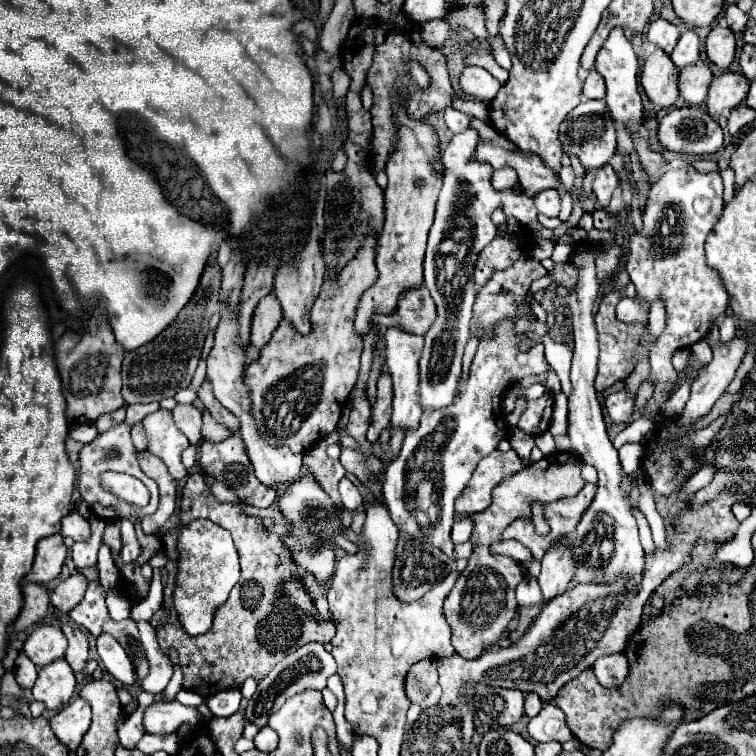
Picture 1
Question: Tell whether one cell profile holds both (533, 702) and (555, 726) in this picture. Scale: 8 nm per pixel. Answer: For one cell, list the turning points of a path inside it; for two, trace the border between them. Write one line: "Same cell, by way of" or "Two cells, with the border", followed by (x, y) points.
Two cells, with the border (529, 718), (538, 715), (538, 713), (540, 713), (540, 711), (542, 710), (544, 703)

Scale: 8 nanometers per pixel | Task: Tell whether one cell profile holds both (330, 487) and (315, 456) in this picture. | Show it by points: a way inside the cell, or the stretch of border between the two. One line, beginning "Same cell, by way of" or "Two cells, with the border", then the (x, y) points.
Same cell, by way of (319, 472)

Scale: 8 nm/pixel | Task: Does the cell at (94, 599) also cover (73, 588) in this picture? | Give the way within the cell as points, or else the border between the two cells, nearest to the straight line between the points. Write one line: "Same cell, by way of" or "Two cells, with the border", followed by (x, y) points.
Two cells, with the border (69, 614), (84, 598), (87, 582)

